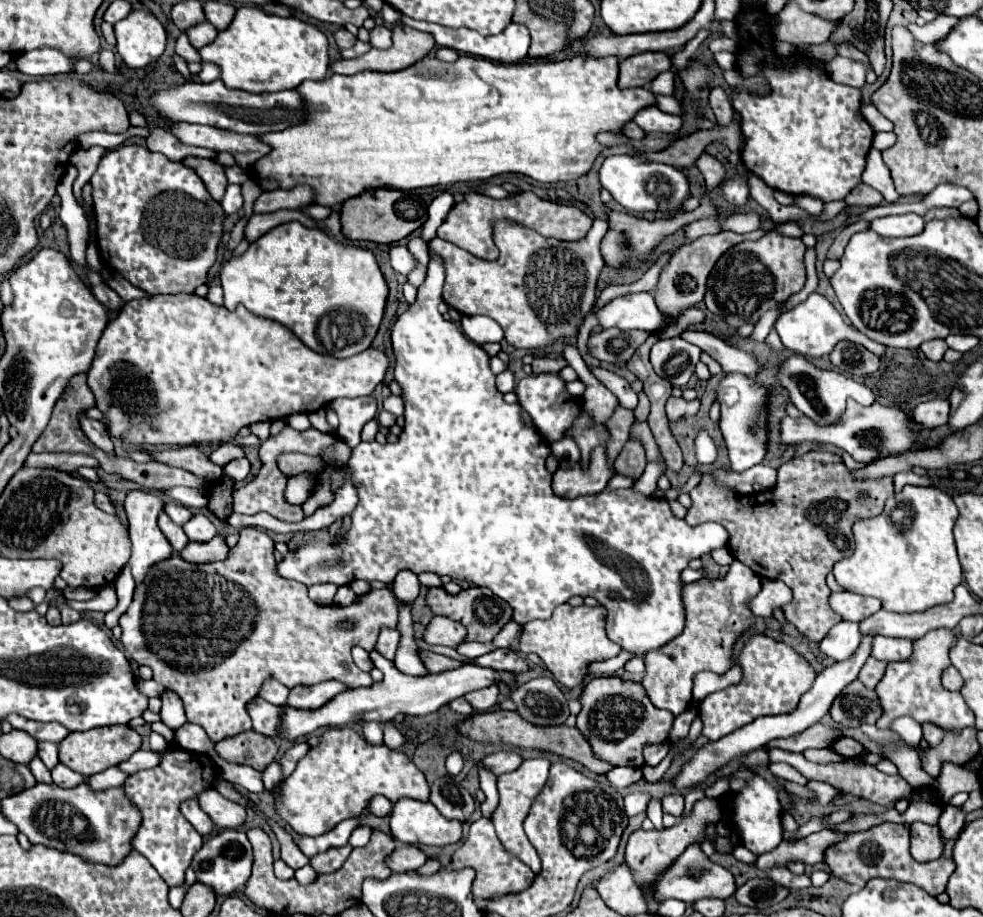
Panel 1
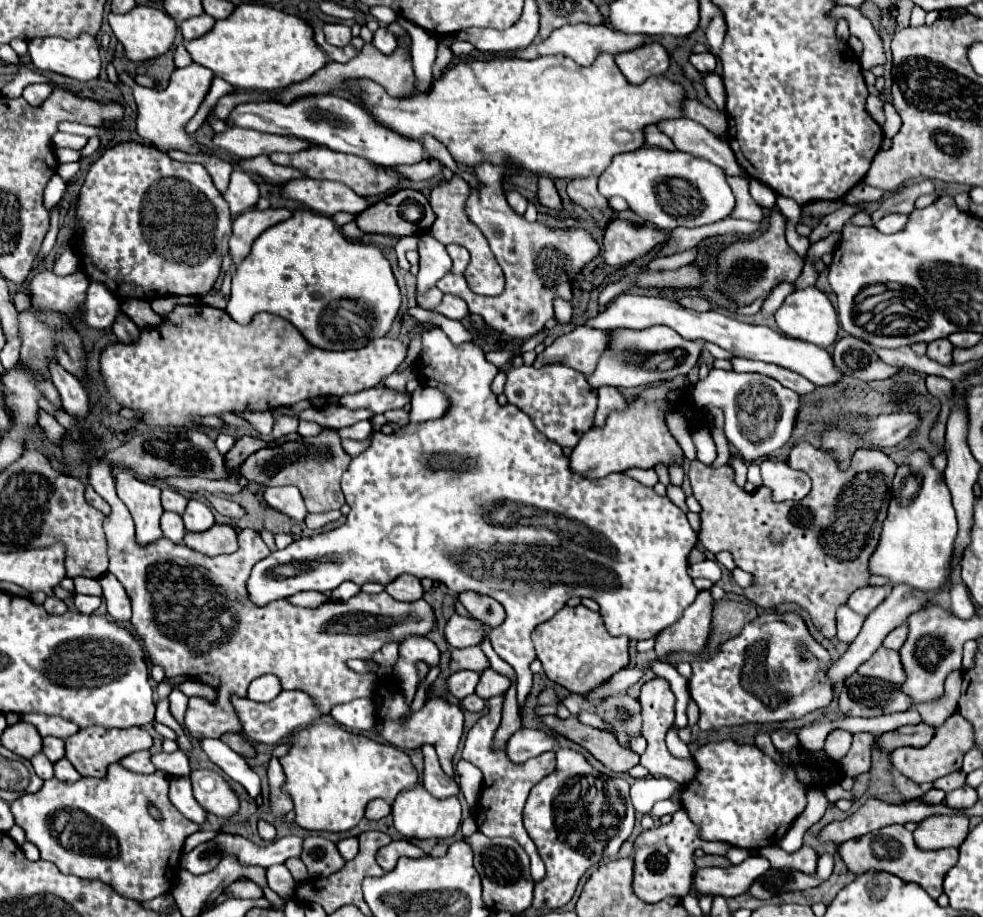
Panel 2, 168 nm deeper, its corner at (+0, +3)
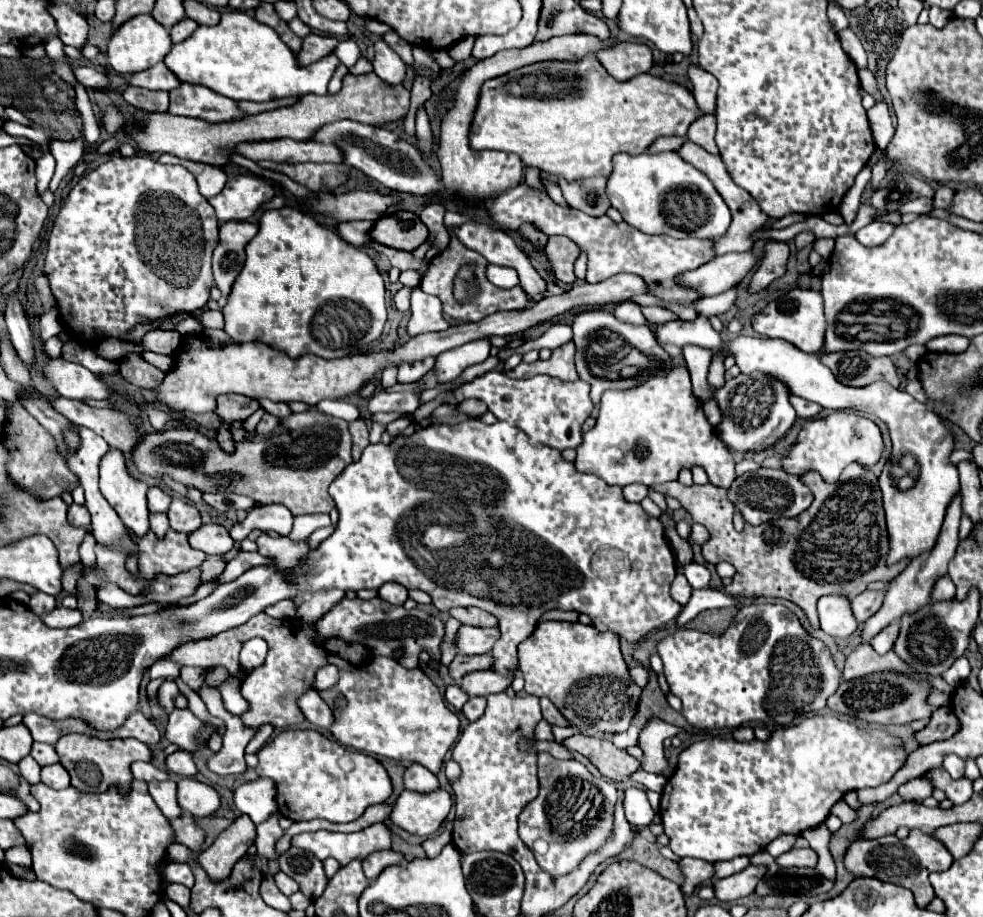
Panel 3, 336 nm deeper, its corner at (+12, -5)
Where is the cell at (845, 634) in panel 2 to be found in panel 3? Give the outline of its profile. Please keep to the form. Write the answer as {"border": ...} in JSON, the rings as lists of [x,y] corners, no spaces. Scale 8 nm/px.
{"border":[[[822,596],[822,600],[818,600],[818,616],[822,630],[838,640],[852,636],[858,628],[850,602],[840,596]]]}

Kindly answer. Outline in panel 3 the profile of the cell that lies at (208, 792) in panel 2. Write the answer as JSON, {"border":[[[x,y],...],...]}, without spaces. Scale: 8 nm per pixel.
{"border":[[[182,778],[178,782],[178,802],[184,812],[198,818],[212,816],[220,808],[218,792],[196,778]]]}

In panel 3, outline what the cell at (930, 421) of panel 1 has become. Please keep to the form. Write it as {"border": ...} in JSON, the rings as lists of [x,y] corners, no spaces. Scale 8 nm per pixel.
{"border":[[[832,412],[826,418],[818,418],[802,426],[798,440],[794,442],[782,466],[786,472],[796,474],[796,476],[804,474],[806,470],[816,470],[820,472],[824,482],[834,484],[838,482],[846,464],[860,462],[870,468],[880,460],[882,450],[884,450],[882,432],[872,420],[868,420],[866,416],[858,416],[854,412]]]}

